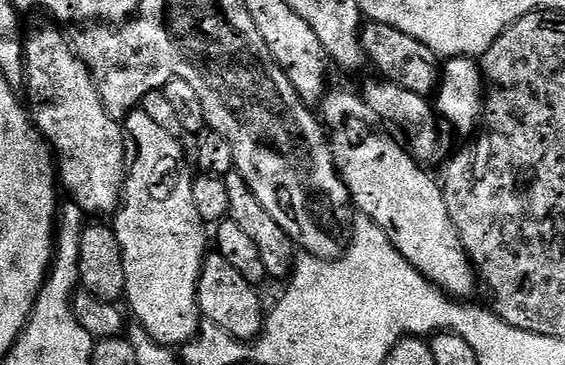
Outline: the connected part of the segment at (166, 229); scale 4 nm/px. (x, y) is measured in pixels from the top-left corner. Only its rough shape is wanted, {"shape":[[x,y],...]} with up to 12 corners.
{"shape":[[150,115],[122,128],[114,214],[126,302],[151,341],[200,330],[209,230],[193,166]]}

